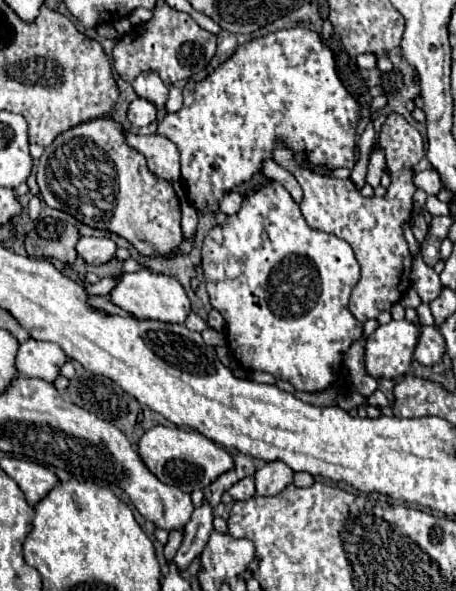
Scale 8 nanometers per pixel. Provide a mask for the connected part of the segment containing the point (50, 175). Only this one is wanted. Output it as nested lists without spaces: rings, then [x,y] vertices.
[[[109,117],[81,123],[45,147],[37,183],[41,199],[49,207],[67,211],[89,227],[125,237],[143,255],[177,253],[177,245],[183,241],[181,211],[171,183],[147,169],[145,157],[127,147],[123,127]]]

